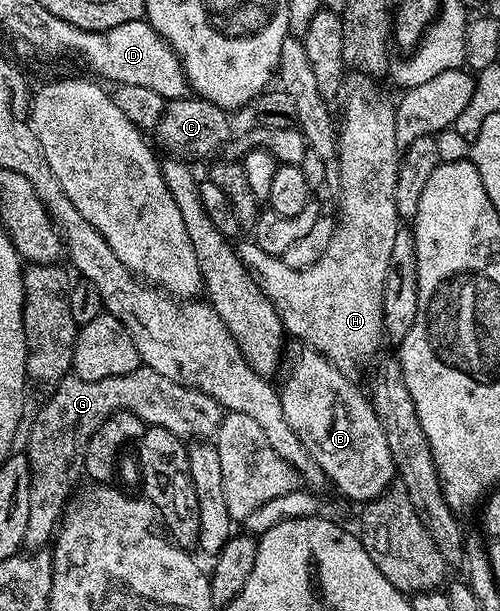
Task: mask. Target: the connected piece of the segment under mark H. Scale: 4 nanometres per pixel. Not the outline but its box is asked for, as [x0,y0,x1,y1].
[236,74,403,374]

